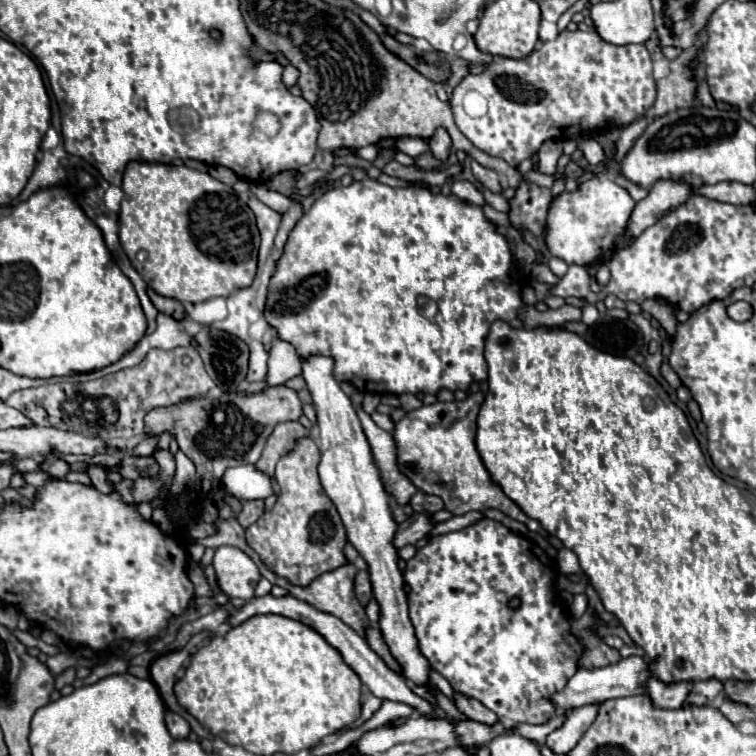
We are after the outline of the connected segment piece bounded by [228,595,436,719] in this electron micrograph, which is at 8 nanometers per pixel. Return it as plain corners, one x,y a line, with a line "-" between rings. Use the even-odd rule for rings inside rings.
264,595
264,597
254,597
250,601
246,601
244,607
236,609
234,615
230,615
230,623
232,625
240,625
242,621
254,617
254,615
266,615
266,613
274,613
274,615
282,615
282,617
288,617
288,619
294,619
294,621
300,621
304,625
308,625
310,629
314,629
316,633
320,633
340,655
342,659
346,661
346,665
350,669
354,669
354,673
360,677
362,685
370,689
372,695
380,697
380,699
390,699
390,701
400,701
400,703
406,703
410,705
412,709
416,709
420,715
432,719
436,717
436,711
434,711
434,705
430,701
426,701
424,697
418,697
408,685
406,685
406,679
402,675
398,675
396,671
388,669
388,665
368,647
366,639
362,639
356,631
350,631
350,627
346,627
340,619
334,619
334,615
322,615
322,611
310,607
308,603
302,603
294,597
272,597
272,595

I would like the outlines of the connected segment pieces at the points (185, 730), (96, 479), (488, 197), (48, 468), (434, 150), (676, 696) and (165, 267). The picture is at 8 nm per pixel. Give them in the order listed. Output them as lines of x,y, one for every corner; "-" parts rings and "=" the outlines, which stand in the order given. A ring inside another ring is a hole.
172,711
166,713
166,727
174,739
186,739
190,735
190,727
186,719
180,717
178,713
172,713
=
92,465
92,467
88,469
88,475
90,475
90,479
92,479
94,487
96,487
98,491
102,491
102,483
106,481
108,471
106,471
102,465
=
488,189
483,190
483,195
486,202
494,209
500,212
507,213
510,210
508,200
500,194
494,194
=
50,455
42,467
46,473
54,475
54,477
64,477
68,473
68,465
64,461
60,461
60,455
=
438,129
434,133
434,137
430,139
430,153
442,163
448,161
448,155
452,153
452,141
450,141
450,135
446,129
=
650,677
648,685
646,685
646,693
654,699
654,703
658,703
658,707
678,709
684,705
684,701
688,697
688,683
686,681
664,683
656,677
=
130,161
126,165
124,171
124,181
122,181
122,191
124,191
124,199
122,199
122,207
120,207
120,245
124,249
124,253
128,255
130,263
134,265
134,269
142,275
142,279
148,283
150,289
158,291
160,295
166,295
170,299
178,299
182,303
200,303
206,301
210,297
226,297
230,295
230,291
236,291
238,287
248,287
256,275
256,257
258,257
258,245
260,245
260,233
254,221
254,213
250,211
250,207
234,193
232,187
220,183
218,179
210,177
208,173
190,169
186,165
164,165
164,163
148,163
148,161
-
138,251
146,251
146,259
138,261
136,253

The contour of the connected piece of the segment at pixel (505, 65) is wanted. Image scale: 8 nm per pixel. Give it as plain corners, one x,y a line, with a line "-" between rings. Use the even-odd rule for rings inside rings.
564,29
554,41
548,41
548,43
542,43
538,45
526,59
504,59
504,61
492,61
484,73
480,75
468,75
460,85
454,87
452,95
450,95
450,107
452,107
452,113
454,113
454,119
456,119
456,127
466,135
466,139
478,147
480,151
492,155
492,157
500,157
504,159
508,165
516,167
520,161
532,157
532,153
536,153
540,149
540,145
548,139
568,139
568,137
574,137
578,139
582,133
588,133
588,131
594,131
598,127
606,127
608,123
616,123
616,125
628,125
632,123
636,117
640,119
654,103
656,99
656,81
652,77
652,59
646,51
644,45
612,45
612,43
606,43
596,31
568,31

